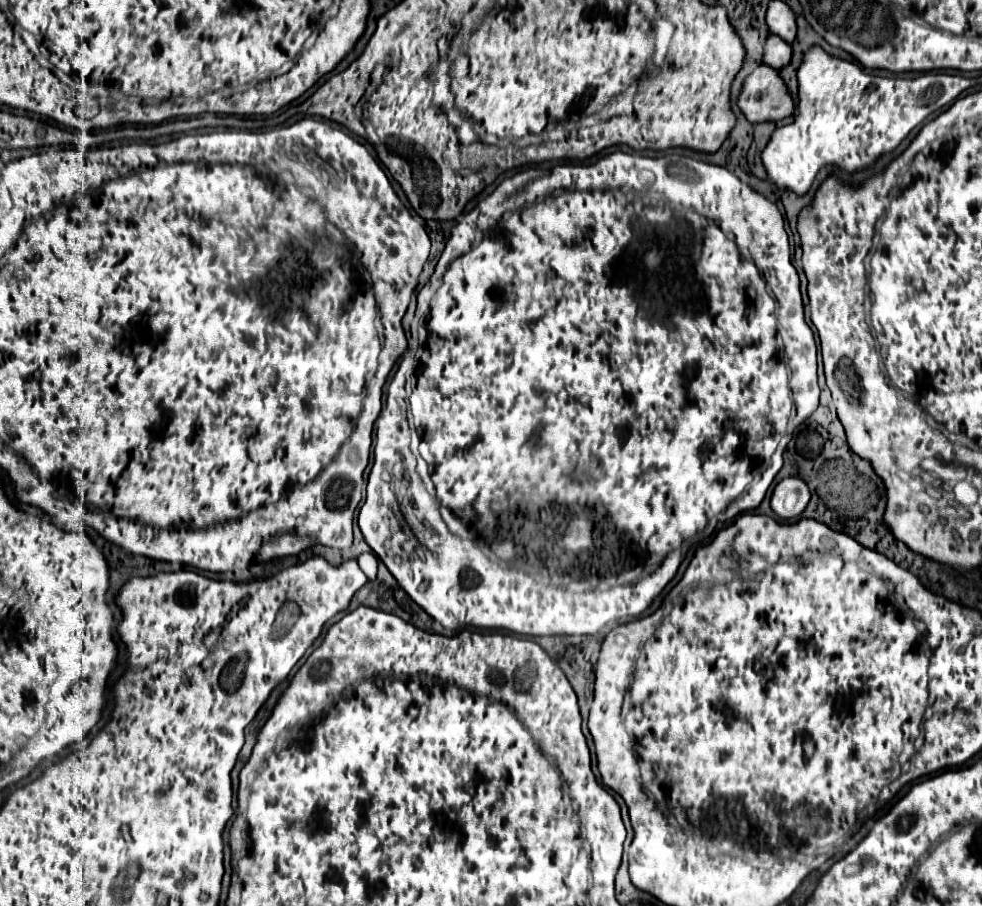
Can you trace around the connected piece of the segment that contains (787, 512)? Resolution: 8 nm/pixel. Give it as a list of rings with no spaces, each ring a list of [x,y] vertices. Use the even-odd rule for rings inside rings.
[[[787,477],[781,483],[777,483],[773,497],[771,497],[771,509],[781,517],[781,519],[793,519],[801,515],[809,503],[809,487],[805,481]]]

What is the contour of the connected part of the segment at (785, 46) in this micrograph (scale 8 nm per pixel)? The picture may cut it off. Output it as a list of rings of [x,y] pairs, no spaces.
[[[771,35],[767,39],[767,45],[765,45],[765,55],[763,55],[763,61],[773,67],[773,69],[783,69],[791,63],[791,55],[793,55],[793,49],[789,43],[785,43],[781,37],[777,35]]]

